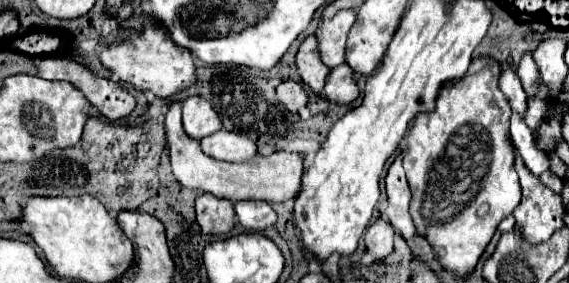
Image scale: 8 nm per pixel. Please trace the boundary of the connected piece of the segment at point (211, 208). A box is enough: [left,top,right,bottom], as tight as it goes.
[195,193,235,235]

